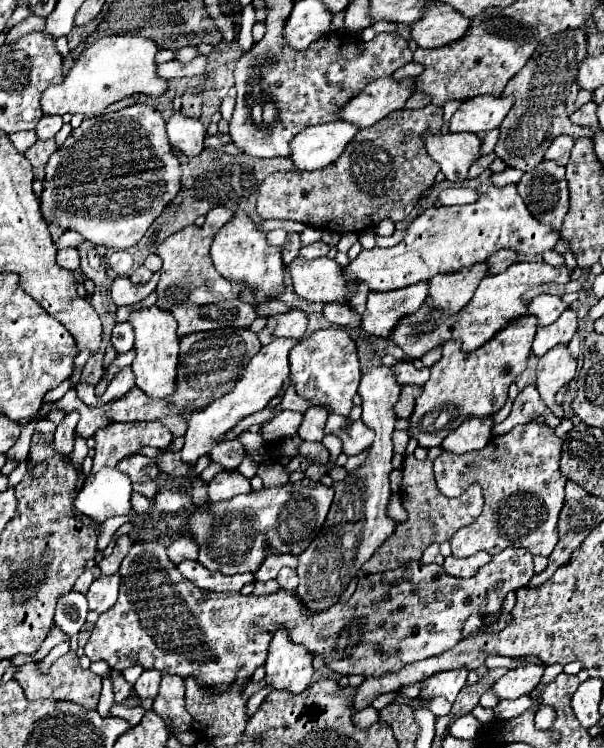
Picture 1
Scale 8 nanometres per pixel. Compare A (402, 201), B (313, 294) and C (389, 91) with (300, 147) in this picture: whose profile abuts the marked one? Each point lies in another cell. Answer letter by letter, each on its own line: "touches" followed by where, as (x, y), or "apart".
A: touches (333, 161)
B: apart
C: touches (350, 123)

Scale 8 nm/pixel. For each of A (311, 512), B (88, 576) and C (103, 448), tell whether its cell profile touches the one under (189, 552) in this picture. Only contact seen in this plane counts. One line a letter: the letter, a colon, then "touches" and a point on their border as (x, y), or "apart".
A: touches (198, 549)
B: apart
C: apart

